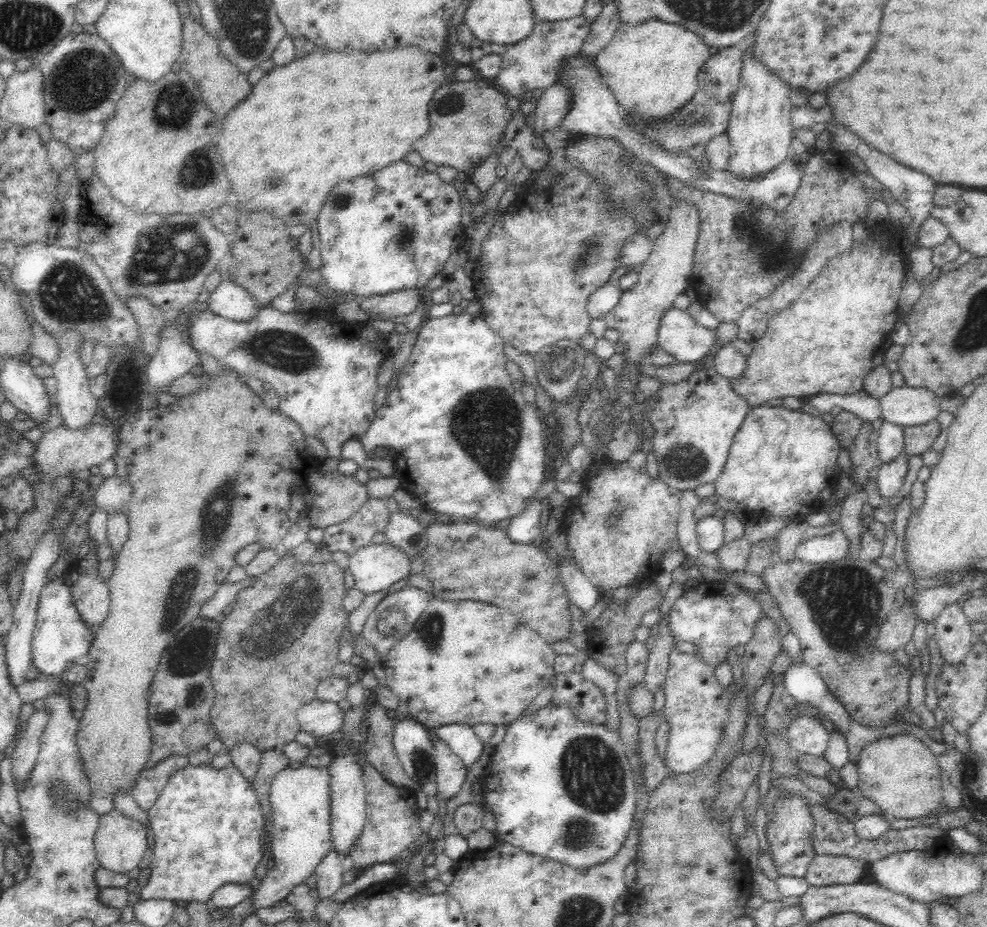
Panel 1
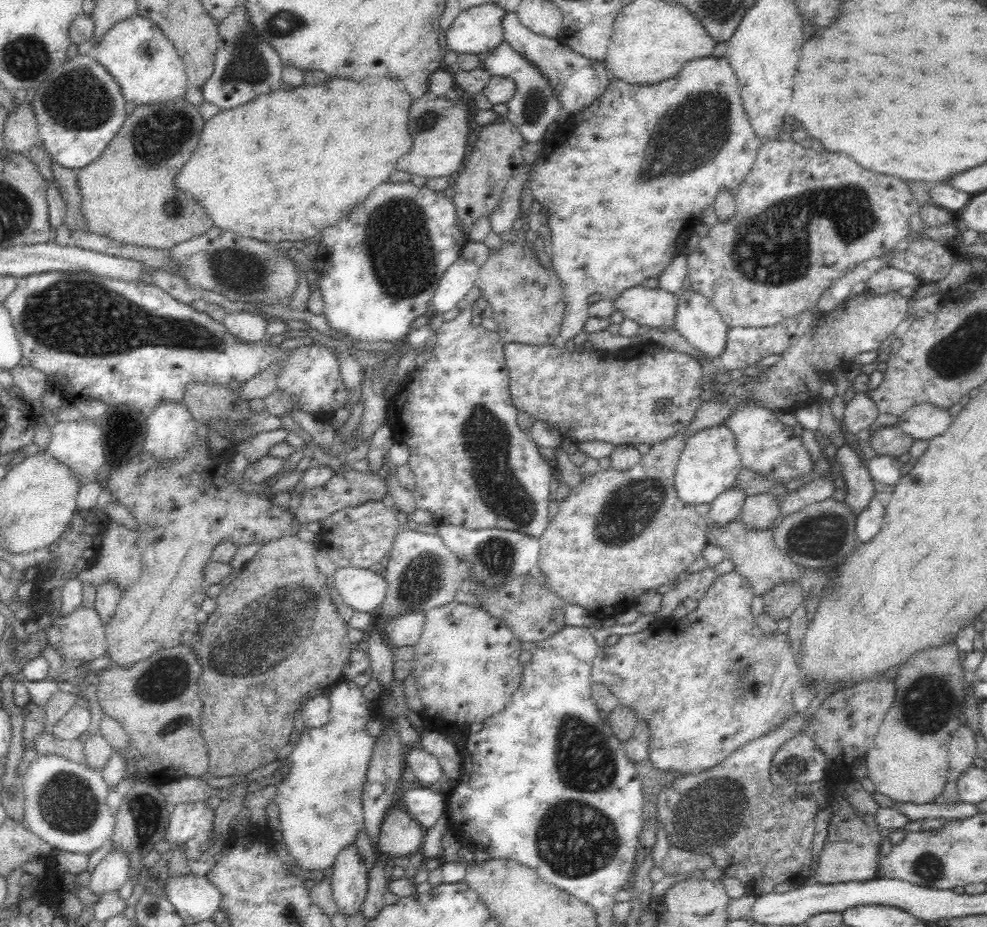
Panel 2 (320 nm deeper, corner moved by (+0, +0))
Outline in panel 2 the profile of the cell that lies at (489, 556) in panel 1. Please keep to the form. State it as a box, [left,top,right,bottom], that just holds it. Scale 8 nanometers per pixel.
[470,574,566,642]

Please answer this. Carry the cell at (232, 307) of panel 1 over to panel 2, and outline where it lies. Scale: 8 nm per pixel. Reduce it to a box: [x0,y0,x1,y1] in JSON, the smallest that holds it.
[223,311,267,344]

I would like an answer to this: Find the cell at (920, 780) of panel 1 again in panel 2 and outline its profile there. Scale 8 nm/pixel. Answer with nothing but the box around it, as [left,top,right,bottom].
[865,642,971,804]

